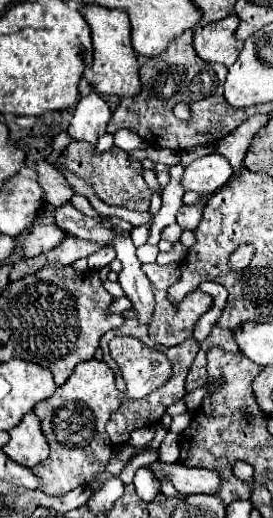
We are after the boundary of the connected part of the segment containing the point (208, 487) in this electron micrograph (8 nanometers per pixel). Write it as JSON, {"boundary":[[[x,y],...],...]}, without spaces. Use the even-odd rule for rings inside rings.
{"boundary":[[[156,459],[148,469],[158,477],[170,481],[182,495],[190,493],[210,493],[214,495],[220,485],[220,475],[212,469],[192,469],[182,463],[164,463]]]}

